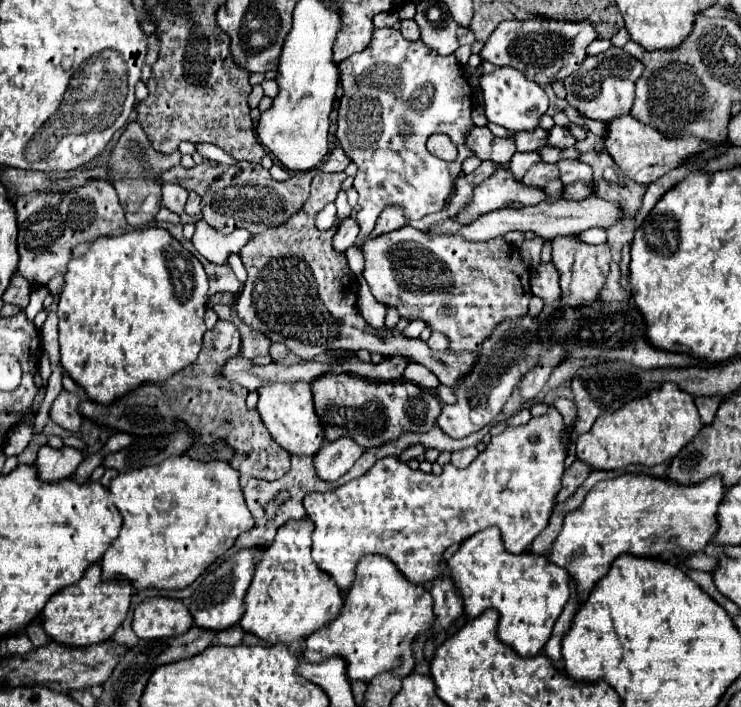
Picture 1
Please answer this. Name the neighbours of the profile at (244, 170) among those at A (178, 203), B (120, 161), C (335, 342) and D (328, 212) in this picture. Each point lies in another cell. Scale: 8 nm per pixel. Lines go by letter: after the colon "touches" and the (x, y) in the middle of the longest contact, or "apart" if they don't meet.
A: touches (176, 183)
B: touches (163, 171)
C: touches (293, 213)
D: apart

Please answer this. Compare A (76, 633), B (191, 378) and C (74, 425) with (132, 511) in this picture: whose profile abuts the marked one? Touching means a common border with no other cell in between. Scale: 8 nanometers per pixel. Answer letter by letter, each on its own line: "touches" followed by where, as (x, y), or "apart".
A: touches (117, 578)
B: touches (234, 467)
C: apart

